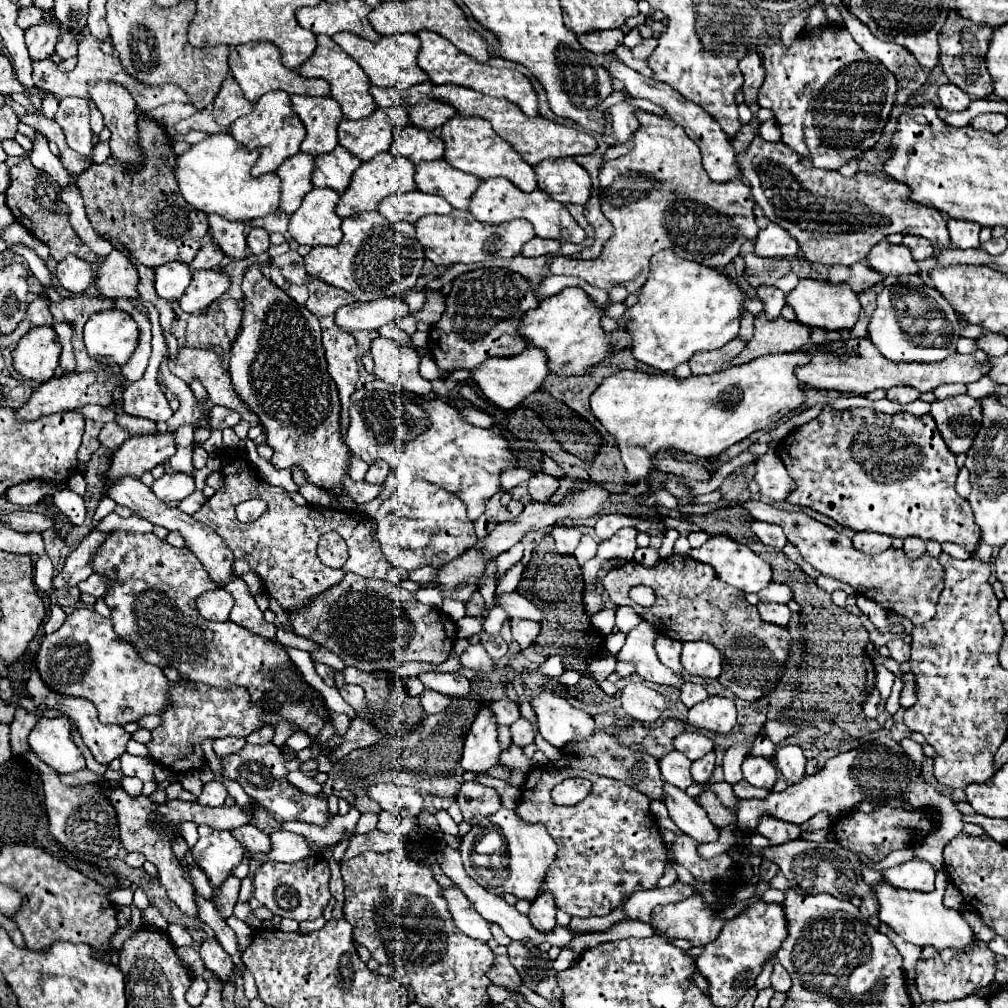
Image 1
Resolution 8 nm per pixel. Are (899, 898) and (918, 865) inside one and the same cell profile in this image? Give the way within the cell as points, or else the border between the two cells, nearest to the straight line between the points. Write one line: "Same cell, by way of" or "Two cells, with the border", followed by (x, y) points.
Two cells, with the border (884, 880), (887, 880), (891, 885), (894, 885), (899, 889), (930, 893), (933, 892), (936, 887), (936, 872)

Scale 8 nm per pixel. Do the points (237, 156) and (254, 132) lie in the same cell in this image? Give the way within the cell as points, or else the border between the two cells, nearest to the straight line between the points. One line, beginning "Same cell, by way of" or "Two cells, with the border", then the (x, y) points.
Two cells, with the border (230, 132), (235, 141), (238, 141), (244, 148), (247, 148), (249, 151), (259, 150), (258, 159), (251, 169), (251, 175), (256, 177)

